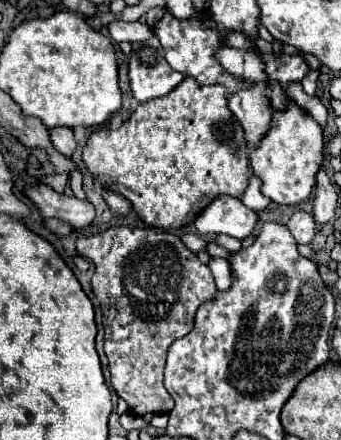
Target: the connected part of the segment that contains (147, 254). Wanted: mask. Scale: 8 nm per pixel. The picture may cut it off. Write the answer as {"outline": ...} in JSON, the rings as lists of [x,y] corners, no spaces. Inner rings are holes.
{"outline":[[[109,227],[97,235],[79,237],[76,241],[77,252],[95,263],[95,275],[91,279],[93,293],[101,303],[103,327],[105,327],[105,355],[111,371],[111,385],[119,397],[123,397],[133,415],[145,413],[169,413],[173,409],[173,399],[163,387],[163,367],[165,353],[169,345],[185,337],[193,329],[193,317],[199,305],[211,301],[217,293],[213,275],[207,265],[203,265],[197,255],[183,245],[183,241],[165,231],[137,229],[137,227]]]}

